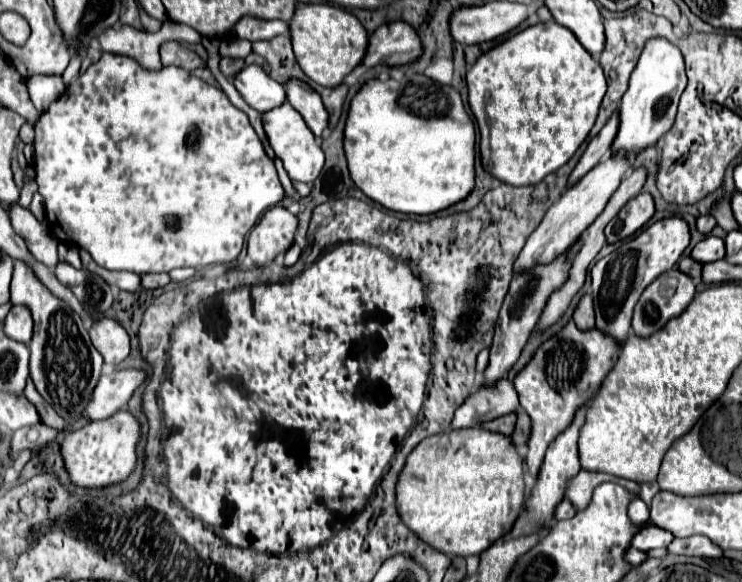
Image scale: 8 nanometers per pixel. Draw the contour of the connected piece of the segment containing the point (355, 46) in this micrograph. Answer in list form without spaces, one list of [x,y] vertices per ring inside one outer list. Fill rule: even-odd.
[[[295,3],[295,15],[289,21],[289,37],[295,59],[303,73],[323,87],[335,87],[363,59],[367,49],[367,31],[355,15],[327,3]]]

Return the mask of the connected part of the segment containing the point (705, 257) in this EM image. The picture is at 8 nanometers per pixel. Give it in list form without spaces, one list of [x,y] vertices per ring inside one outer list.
[[[707,235],[703,241],[699,241],[693,251],[691,257],[695,257],[699,263],[711,263],[711,261],[719,261],[725,257],[725,245],[723,239]]]

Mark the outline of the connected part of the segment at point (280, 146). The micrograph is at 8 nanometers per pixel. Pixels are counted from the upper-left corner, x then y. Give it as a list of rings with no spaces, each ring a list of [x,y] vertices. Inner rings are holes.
[[[283,103],[267,113],[261,115],[263,117],[263,129],[267,133],[267,139],[275,151],[275,155],[283,161],[283,167],[287,169],[289,177],[293,181],[303,181],[303,183],[313,183],[317,179],[317,175],[323,169],[323,151],[315,141],[315,135],[311,133],[311,129],[307,127],[307,123],[303,121],[303,117],[289,105]]]

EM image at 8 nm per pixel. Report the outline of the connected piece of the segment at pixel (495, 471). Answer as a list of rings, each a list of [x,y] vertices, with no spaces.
[[[481,427],[457,429],[443,435],[423,439],[407,457],[405,469],[397,483],[397,511],[423,541],[437,551],[447,555],[479,555],[489,549],[497,539],[507,535],[517,521],[525,503],[525,481],[523,481],[523,457],[515,451],[511,437],[493,433]]]

